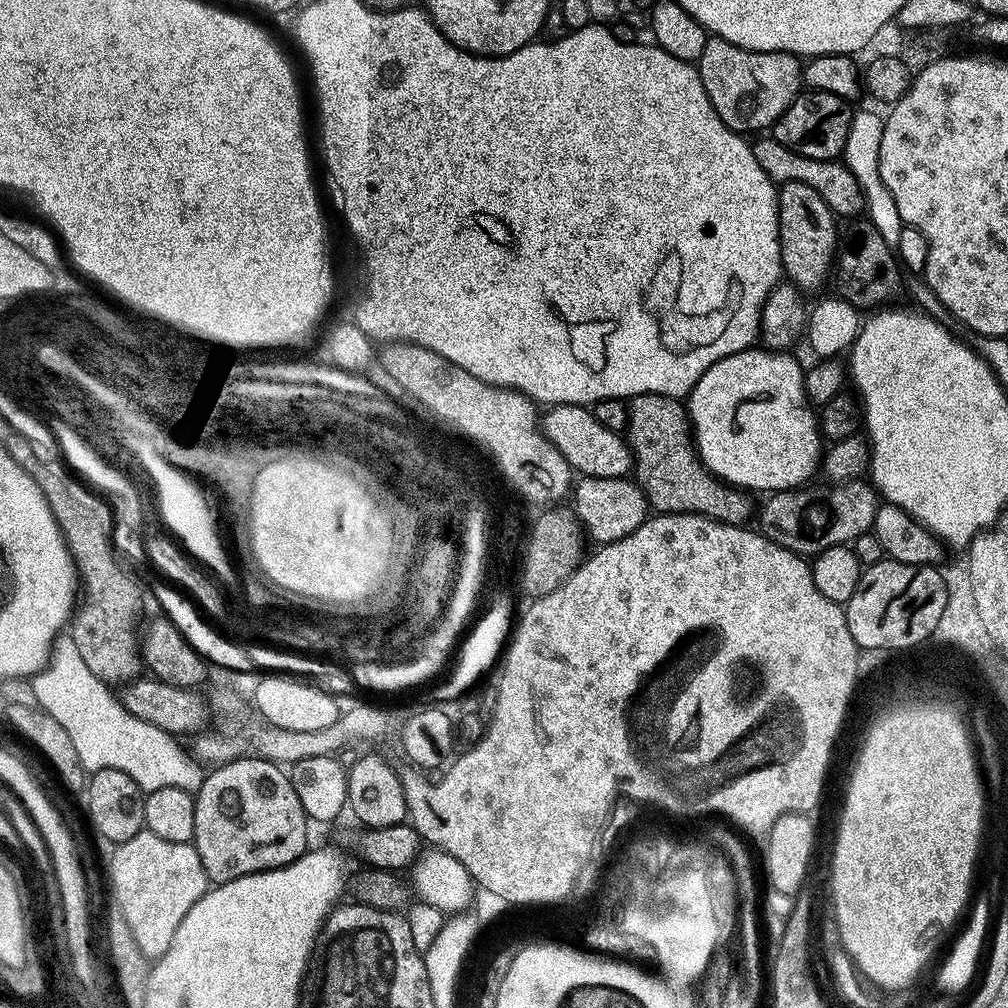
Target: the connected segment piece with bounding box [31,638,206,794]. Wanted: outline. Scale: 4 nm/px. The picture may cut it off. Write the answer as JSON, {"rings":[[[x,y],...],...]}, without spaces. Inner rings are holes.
{"rings":[[[60,638],[53,643],[48,663],[31,677],[39,707],[61,724],[70,734],[74,750],[89,773],[100,770],[124,771],[137,783],[144,794],[162,790],[162,786],[178,786],[178,790],[195,793],[202,786],[206,768],[177,737],[158,730],[134,718],[130,710],[120,705],[117,693],[104,681],[99,680],[90,666],[82,662],[82,654],[70,638]]]}

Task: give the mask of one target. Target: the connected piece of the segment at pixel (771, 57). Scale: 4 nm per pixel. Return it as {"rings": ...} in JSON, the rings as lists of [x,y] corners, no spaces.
{"rings":[[[712,36],[706,42],[706,50],[702,50],[698,67],[702,86],[706,86],[706,94],[718,118],[722,118],[727,128],[741,134],[756,132],[759,128],[771,129],[776,120],[802,92],[802,64],[790,52],[755,52],[746,50],[742,46],[734,46],[734,42],[726,42],[720,36]]]}

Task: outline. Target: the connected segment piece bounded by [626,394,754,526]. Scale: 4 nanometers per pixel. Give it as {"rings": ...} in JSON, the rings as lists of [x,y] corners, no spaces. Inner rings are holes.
{"rings":[[[642,394],[631,397],[628,406],[626,441],[632,451],[634,482],[648,499],[649,509],[660,514],[689,512],[695,516],[709,516],[722,524],[737,526],[747,525],[751,516],[753,519],[753,497],[745,489],[734,488],[718,479],[700,461],[688,409],[677,397]]]}

